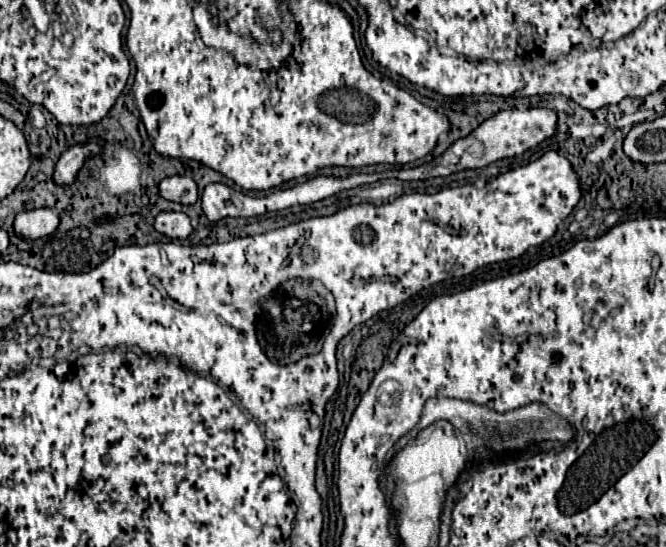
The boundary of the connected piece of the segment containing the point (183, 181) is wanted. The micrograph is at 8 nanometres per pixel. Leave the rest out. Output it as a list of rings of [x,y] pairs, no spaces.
[[[169,176],[169,178],[161,180],[159,194],[171,202],[195,204],[197,202],[197,184],[193,182],[193,178],[187,178],[187,176]]]

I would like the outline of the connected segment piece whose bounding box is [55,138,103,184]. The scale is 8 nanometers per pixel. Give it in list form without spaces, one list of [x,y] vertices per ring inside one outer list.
[[[93,138],[87,144],[81,146],[71,146],[57,162],[55,166],[55,182],[57,184],[71,184],[79,172],[79,168],[83,166],[85,158],[91,154],[99,154],[103,150],[103,144]]]

